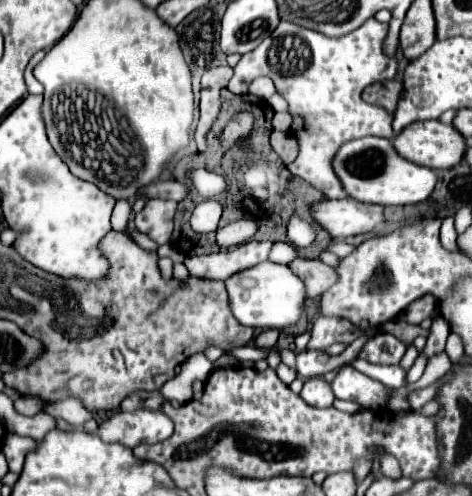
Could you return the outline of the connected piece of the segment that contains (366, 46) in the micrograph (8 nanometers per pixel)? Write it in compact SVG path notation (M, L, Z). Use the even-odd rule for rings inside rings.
M368 19L364 25L340 39L332 39L318 31L284 21L260 43L260 47L248 55L242 55L234 67L234 77L228 85L230 91L234 87L232 83L250 83L260 75L266 75L274 81L276 91L288 103L288 113L292 115L290 131L298 139L298 157L288 165L288 171L322 191L328 199L348 197L330 165L336 149L344 141L366 135L386 139L394 135L390 129L392 115L382 107L362 101L360 97L364 87L376 81L394 79L398 71L396 59L390 59L382 53L382 41L386 33L388 23L380 23L376 19Z

